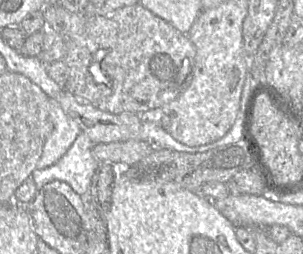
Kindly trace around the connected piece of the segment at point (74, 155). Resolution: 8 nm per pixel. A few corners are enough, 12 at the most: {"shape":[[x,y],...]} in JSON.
{"shape":[[80,132],[55,164],[32,172],[38,190],[48,182],[87,192],[99,164],[95,144]]}

